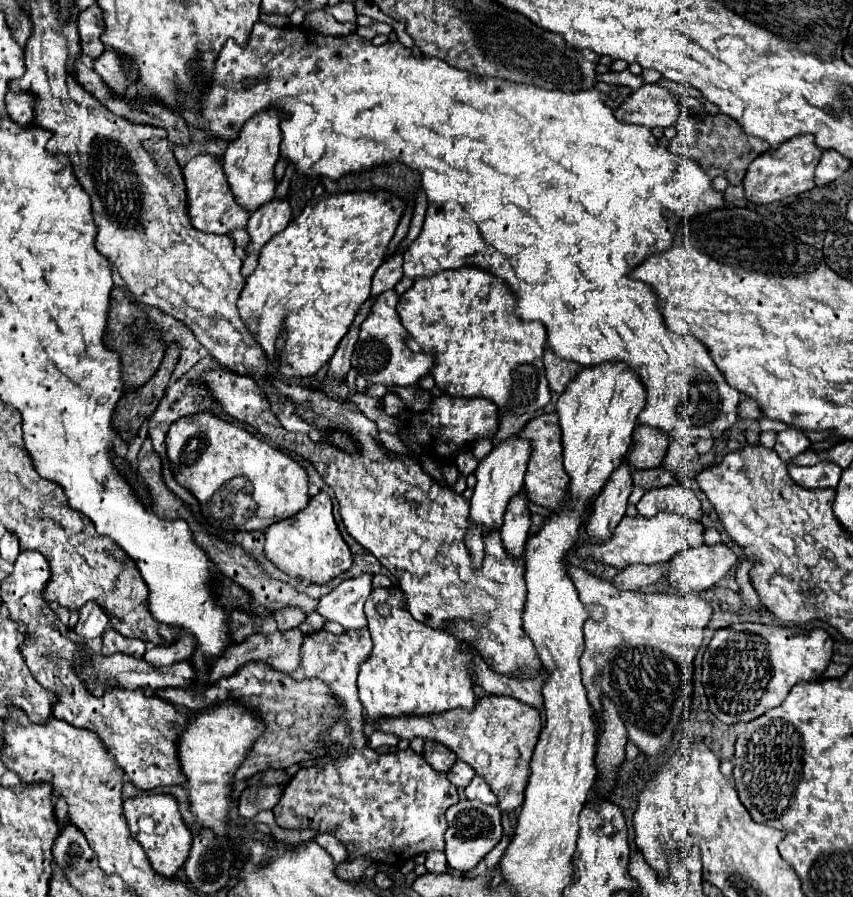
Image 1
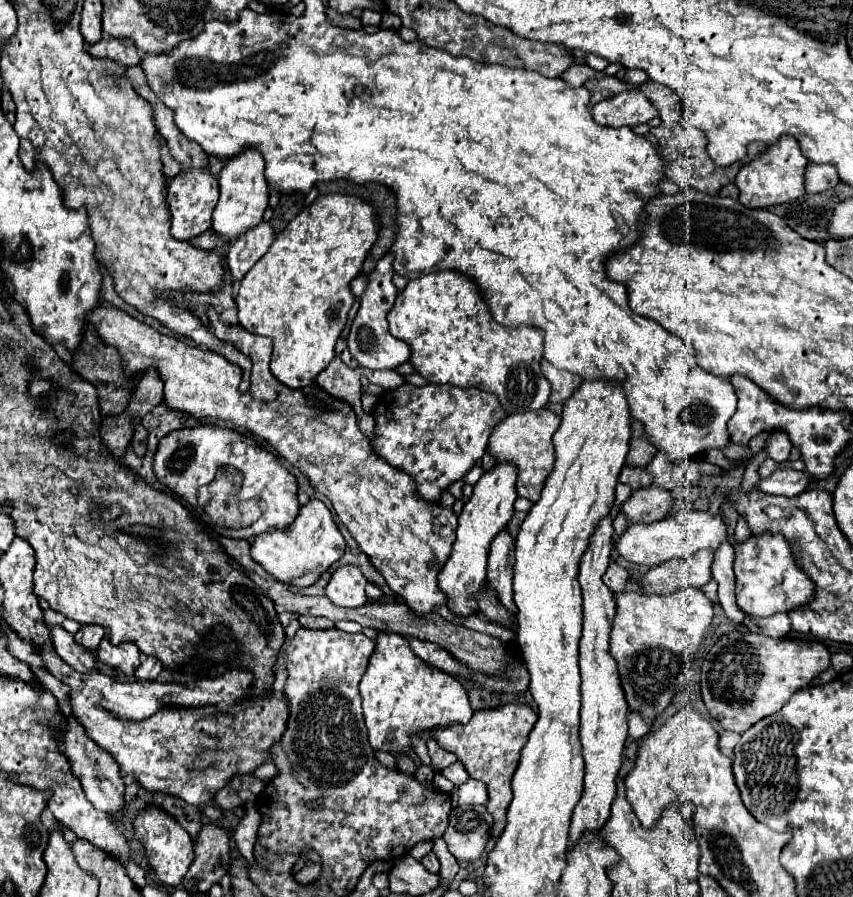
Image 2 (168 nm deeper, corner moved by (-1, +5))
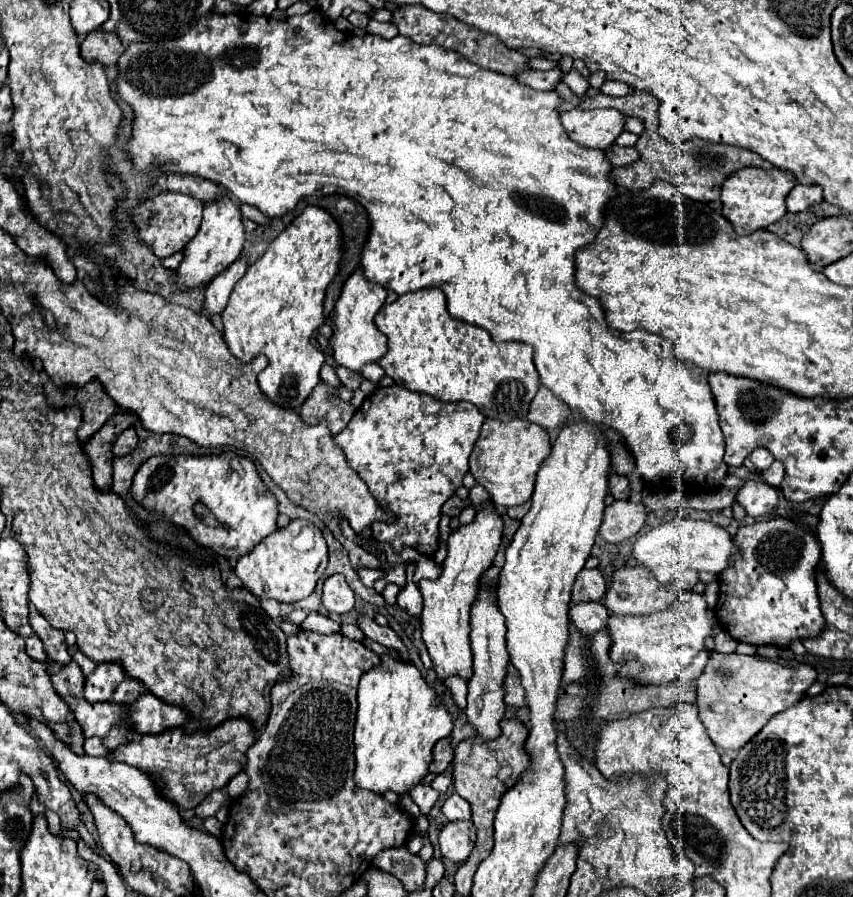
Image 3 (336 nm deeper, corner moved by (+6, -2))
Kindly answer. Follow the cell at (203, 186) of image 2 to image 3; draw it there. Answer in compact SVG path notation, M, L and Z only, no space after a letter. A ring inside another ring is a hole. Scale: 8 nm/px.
M162 192L134 208L134 224L138 226L140 240L144 240L160 258L166 258L184 250L184 246L196 236L196 230L202 222L202 210L204 204L188 198L188 194Z

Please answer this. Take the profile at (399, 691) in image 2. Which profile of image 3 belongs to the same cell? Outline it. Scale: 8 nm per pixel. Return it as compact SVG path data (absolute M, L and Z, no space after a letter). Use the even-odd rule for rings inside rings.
M382 654L380 664L364 672L358 684L358 718L354 730L356 784L378 794L386 790L394 790L396 794L408 792L428 774L434 744L450 736L452 728L454 722L448 708L418 668Z

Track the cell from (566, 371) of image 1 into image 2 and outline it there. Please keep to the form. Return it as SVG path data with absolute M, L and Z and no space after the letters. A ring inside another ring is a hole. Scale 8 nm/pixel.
M545 359L541 363L541 369L543 369L543 375L547 377L547 381L551 383L549 403L565 403L583 383L577 375L571 375L571 373L559 371L557 367L551 367L551 363L547 363Z

